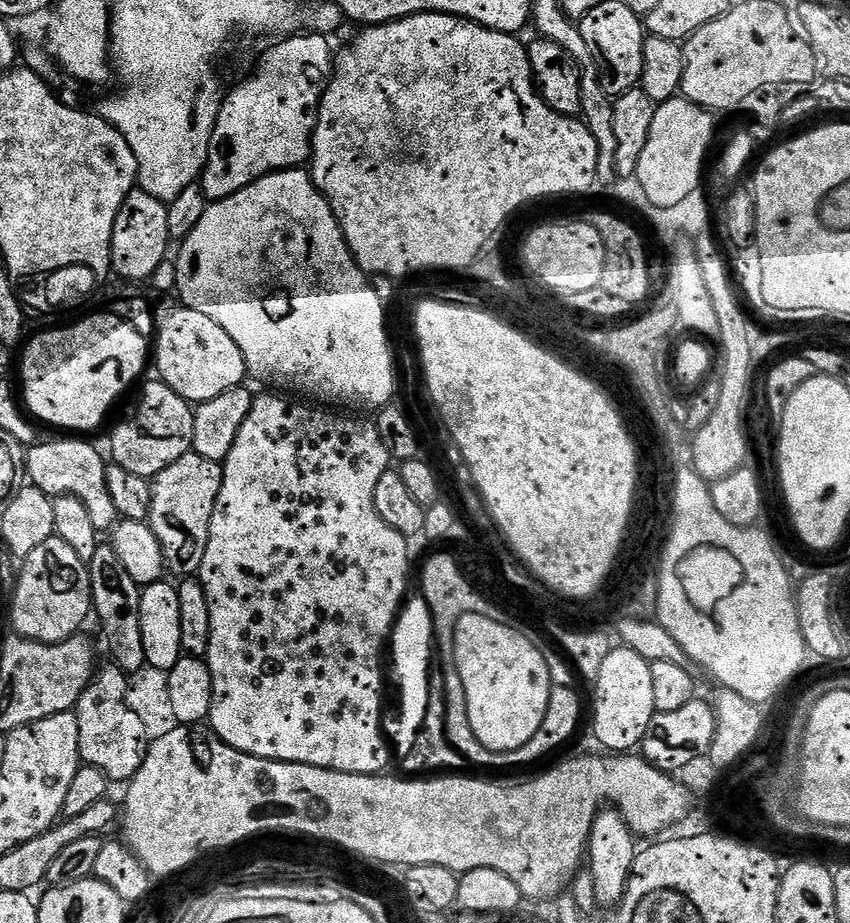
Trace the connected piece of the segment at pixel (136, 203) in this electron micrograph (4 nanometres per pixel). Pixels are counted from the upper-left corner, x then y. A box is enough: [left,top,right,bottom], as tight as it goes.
[111,190,169,282]

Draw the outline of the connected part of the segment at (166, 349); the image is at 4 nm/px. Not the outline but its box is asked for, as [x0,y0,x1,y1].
[154,306,248,405]

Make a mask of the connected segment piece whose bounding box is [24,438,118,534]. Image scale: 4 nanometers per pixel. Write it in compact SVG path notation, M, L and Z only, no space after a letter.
M68 438L72 440L48 440L37 442L27 449L24 458L24 471L26 480L29 485L38 490L42 490L42 494L51 496L73 496L78 498L78 502L82 502L82 506L86 506L86 510L90 514L90 522L94 522L97 533L104 534L116 527L118 517L114 510L114 502L110 499L110 494L106 490L106 460L100 457L100 452L92 444L87 444L84 438Z

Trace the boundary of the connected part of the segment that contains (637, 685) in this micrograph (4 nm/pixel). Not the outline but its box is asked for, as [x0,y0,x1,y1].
[592,646,657,754]

